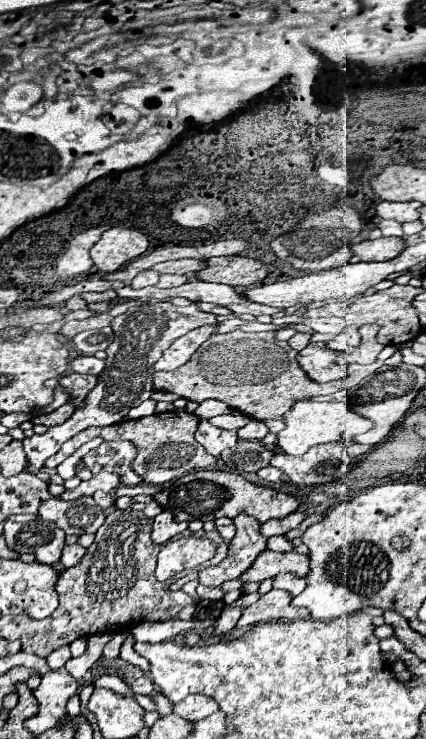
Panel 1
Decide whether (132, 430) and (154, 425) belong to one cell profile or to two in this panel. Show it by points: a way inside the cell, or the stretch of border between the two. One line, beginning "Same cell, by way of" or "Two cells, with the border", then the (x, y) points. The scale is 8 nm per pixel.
Same cell, by way of (143, 429)

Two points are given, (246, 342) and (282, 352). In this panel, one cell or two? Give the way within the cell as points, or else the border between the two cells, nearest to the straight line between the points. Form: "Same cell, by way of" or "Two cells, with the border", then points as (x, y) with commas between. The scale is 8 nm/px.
Same cell, by way of (263, 353)

